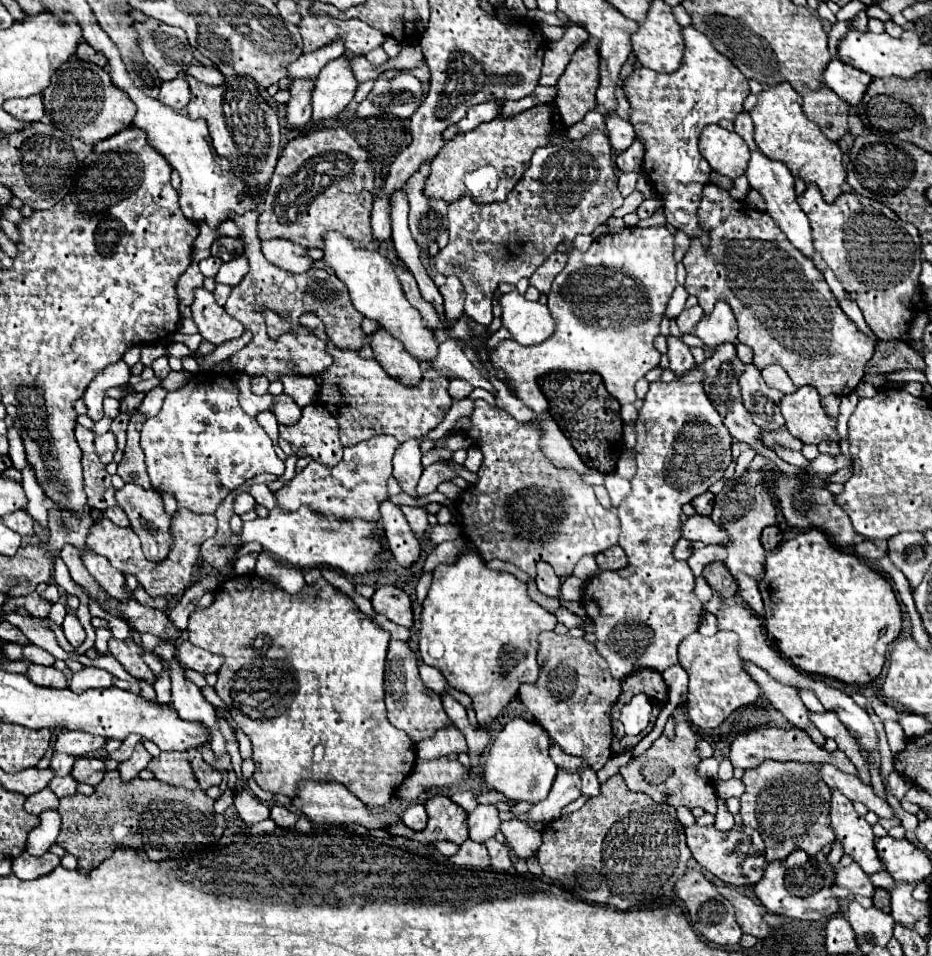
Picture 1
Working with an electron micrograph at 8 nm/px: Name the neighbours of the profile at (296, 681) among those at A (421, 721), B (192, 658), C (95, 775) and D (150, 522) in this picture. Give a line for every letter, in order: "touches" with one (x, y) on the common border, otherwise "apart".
A: touches (391, 722)
B: touches (209, 651)
C: apart
D: apart

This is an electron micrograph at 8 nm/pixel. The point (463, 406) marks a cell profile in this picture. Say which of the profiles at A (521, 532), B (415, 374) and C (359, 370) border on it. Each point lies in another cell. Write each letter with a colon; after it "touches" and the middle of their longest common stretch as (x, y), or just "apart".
A: touches (472, 409)
B: apart
C: touches (440, 422)

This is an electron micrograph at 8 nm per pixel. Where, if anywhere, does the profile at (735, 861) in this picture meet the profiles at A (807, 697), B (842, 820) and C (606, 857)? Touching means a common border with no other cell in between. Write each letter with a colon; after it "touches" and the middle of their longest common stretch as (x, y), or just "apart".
A: apart
B: apart
C: touches (686, 843)

